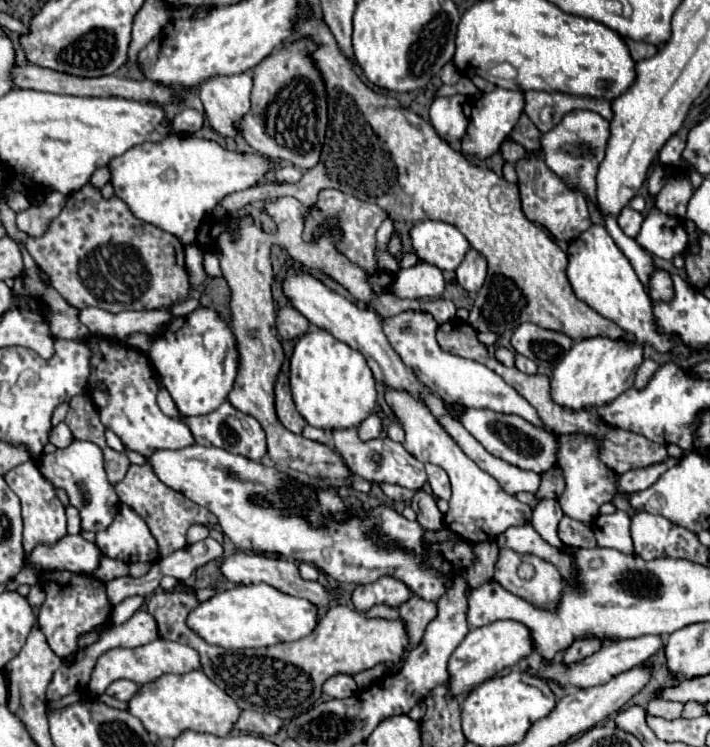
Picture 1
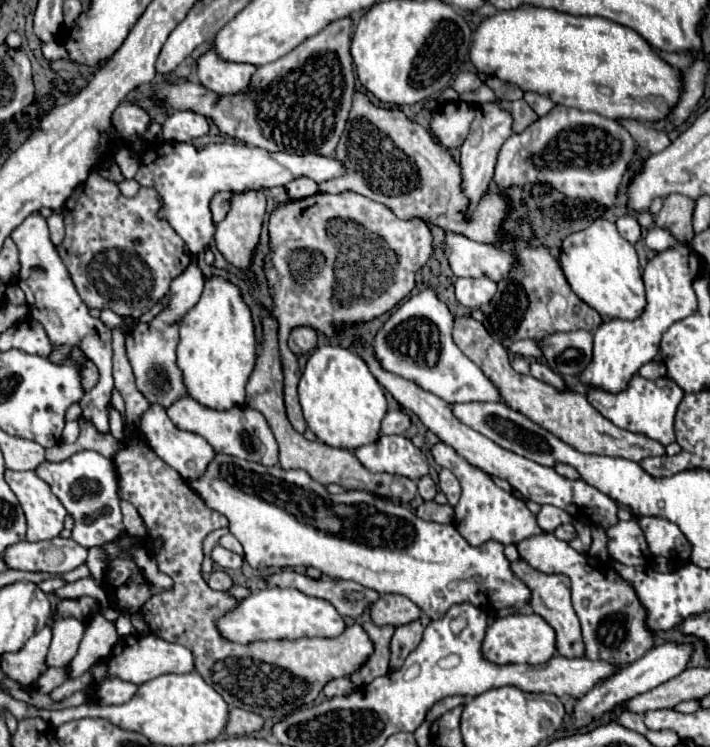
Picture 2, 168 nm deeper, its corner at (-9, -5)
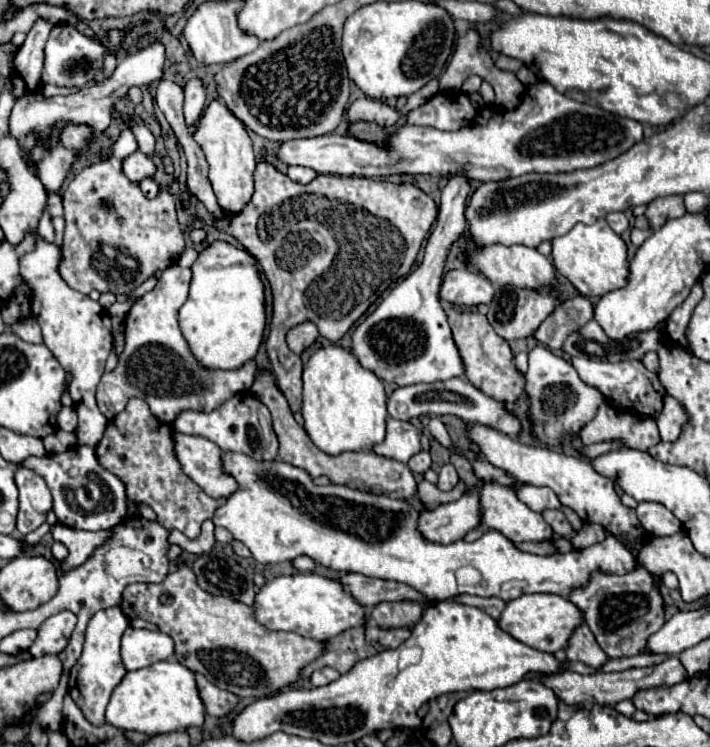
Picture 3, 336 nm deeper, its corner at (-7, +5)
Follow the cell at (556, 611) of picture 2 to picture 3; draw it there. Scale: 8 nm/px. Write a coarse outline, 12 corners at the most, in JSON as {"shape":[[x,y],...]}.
{"shape":[[586,624],[572,634],[566,658],[594,670],[610,660]]}

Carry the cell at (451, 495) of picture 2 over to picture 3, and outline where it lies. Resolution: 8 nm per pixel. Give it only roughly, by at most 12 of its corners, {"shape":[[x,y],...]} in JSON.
{"shape":[[444,464],[438,480],[440,490],[452,490],[458,482],[456,468]]}

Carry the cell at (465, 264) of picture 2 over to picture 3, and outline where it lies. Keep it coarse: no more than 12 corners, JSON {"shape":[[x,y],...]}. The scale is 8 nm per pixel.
{"shape":[[524,246],[468,250],[500,286],[554,290],[556,268]]}

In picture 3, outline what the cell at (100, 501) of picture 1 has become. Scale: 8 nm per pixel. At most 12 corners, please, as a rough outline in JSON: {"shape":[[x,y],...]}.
{"shape":[[96,450],[30,456],[58,522],[106,530],[128,512],[124,482]]}

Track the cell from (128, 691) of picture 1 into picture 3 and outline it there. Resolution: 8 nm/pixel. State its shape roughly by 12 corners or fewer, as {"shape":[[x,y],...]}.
{"shape":[[118,606],[92,616],[68,694],[92,726],[104,724],[124,678]]}

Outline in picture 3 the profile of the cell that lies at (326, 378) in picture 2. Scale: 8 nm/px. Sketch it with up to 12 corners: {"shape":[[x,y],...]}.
{"shape":[[350,350],[304,368],[304,428],[326,454],[386,436],[386,392]]}

